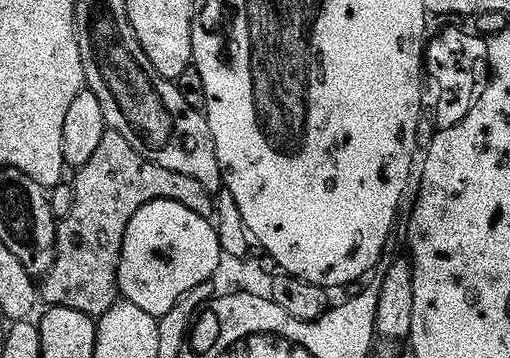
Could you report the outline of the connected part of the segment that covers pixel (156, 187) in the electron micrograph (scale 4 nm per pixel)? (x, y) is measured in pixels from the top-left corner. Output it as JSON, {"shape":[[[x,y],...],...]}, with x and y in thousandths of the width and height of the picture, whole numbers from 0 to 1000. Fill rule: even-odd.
{"shape":[[[212,358],[206,380],[198,380],[198,405],[182,425],[182,439],[176,441],[175,458],[153,466],[147,503],[143,500],[143,522],[147,531],[147,556],[143,559],[141,589],[131,603],[122,609],[114,623],[116,656],[112,659],[112,693],[108,696],[108,735],[104,749],[94,760],[90,777],[80,788],[80,832],[94,858],[118,855],[120,860],[143,860],[151,872],[167,872],[175,885],[188,894],[202,885],[206,872],[214,872],[225,855],[225,846],[235,841],[237,824],[233,816],[233,740],[237,737],[237,704],[241,701],[241,673],[245,670],[245,648],[253,615],[261,615],[261,603],[269,603],[269,592],[284,570],[306,564],[308,559],[339,559],[341,564],[359,564],[363,581],[371,581],[371,592],[386,592],[386,603],[396,609],[422,609],[422,553],[402,525],[394,525],[394,514],[386,514],[386,503],[378,492],[361,486],[357,472],[337,469],[333,464],[318,464],[304,458],[286,444],[276,425],[263,419],[261,408],[253,402],[237,372]]]}

